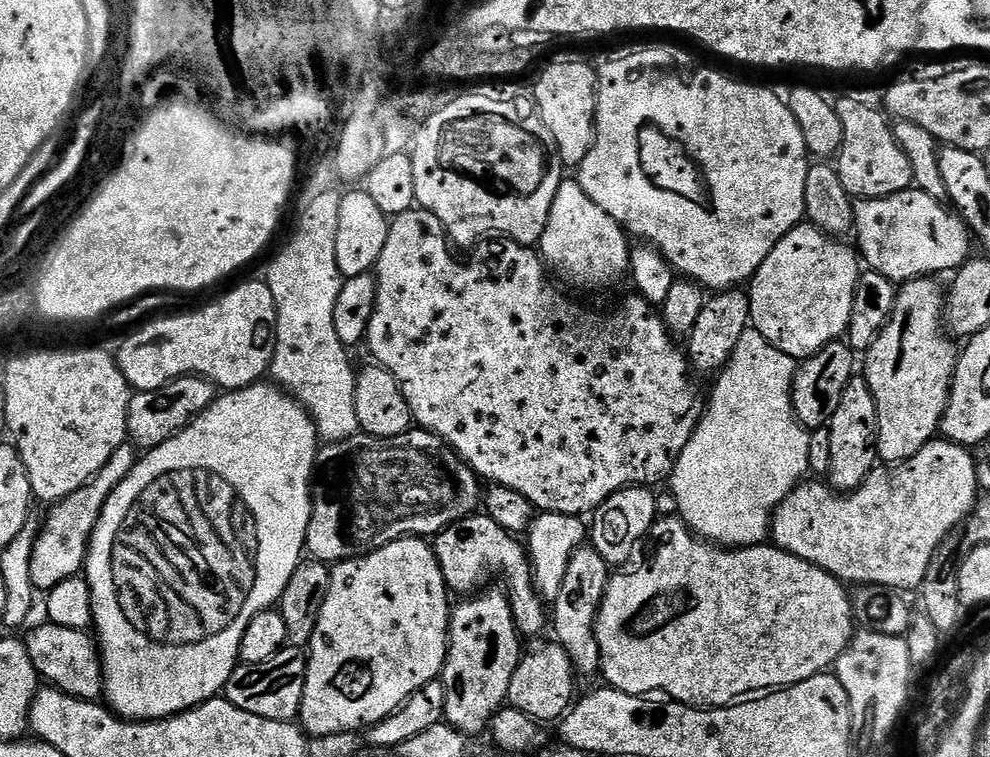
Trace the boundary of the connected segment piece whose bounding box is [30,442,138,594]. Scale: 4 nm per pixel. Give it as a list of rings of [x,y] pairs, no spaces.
[[[131,443],[125,444],[102,466],[92,481],[82,486],[73,496],[58,500],[47,509],[48,517],[43,517],[40,533],[34,542],[34,554],[30,558],[30,582],[37,593],[47,594],[54,586],[66,582],[71,576],[80,576],[84,570],[84,561],[88,559],[88,543],[92,537],[94,526],[114,490],[130,474],[136,465],[138,452]]]

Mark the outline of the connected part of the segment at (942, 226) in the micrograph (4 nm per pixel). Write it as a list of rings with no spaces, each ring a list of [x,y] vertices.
[[[913,186],[877,200],[856,200],[854,207],[854,240],[863,263],[897,286],[909,280],[936,278],[939,272],[955,273],[973,255],[974,240],[968,225],[941,201],[929,200],[920,188]]]

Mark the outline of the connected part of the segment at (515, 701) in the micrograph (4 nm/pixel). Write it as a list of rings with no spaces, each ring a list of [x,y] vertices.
[[[549,642],[533,652],[525,651],[521,655],[518,670],[514,670],[514,678],[510,678],[507,703],[537,722],[556,722],[574,703],[574,697],[577,695],[576,680],[578,681],[578,673],[573,668],[566,650],[555,642]]]

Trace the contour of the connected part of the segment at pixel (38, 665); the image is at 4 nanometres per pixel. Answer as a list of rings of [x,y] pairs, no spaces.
[[[51,622],[43,623],[26,636],[30,662],[34,662],[37,677],[44,679],[45,676],[51,687],[60,689],[67,696],[99,701],[104,690],[104,669],[97,641],[87,631],[70,630]]]

